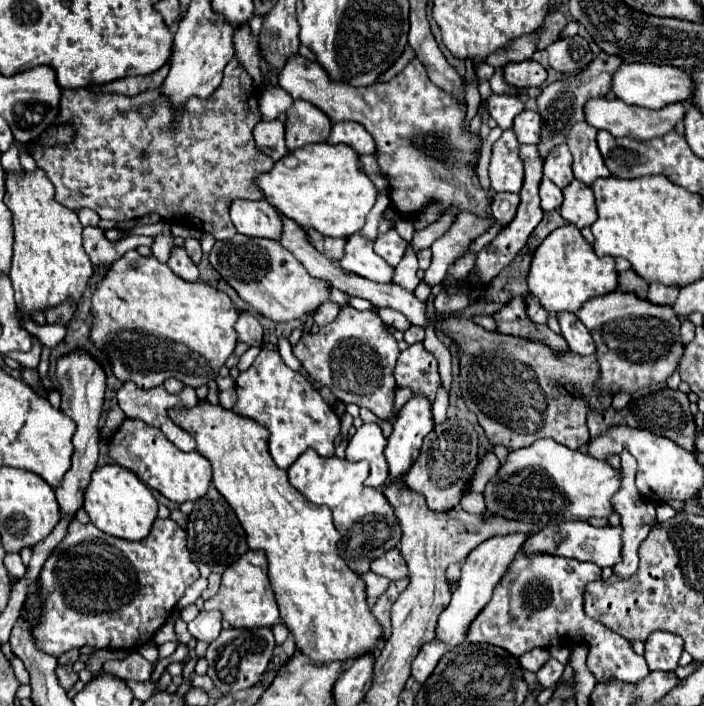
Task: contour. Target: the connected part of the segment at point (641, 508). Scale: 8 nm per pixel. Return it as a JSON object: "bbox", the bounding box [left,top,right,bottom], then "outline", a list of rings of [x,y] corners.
{"bbox":[613,470,655,578],"outline":[[[623,470],[623,482],[619,494],[615,496],[615,510],[621,516],[623,526],[623,562],[613,566],[615,576],[629,578],[637,572],[639,558],[637,548],[647,538],[649,530],[655,526],[655,503],[645,500],[633,482],[633,476]]]}

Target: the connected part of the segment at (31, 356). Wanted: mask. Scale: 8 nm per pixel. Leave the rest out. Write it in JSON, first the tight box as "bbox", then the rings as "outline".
{"bbox":[11,336,43,368],"outline":[[[33,336],[31,342],[33,342],[33,348],[29,352],[25,352],[25,354],[17,354],[17,352],[11,354],[13,360],[17,360],[19,364],[23,364],[27,368],[35,368],[39,364],[39,356],[41,356],[41,350],[43,350],[43,344],[41,344],[41,340],[37,336]]]}

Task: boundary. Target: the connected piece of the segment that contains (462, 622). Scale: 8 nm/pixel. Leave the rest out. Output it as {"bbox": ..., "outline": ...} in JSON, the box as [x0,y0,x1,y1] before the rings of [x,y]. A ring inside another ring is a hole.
{"bbox":[437,534,525,648],"outline":[[[509,534],[509,536],[495,536],[483,544],[479,544],[463,562],[461,566],[461,578],[457,590],[451,594],[449,606],[441,612],[437,620],[437,640],[441,640],[447,648],[461,646],[467,640],[469,628],[473,620],[479,616],[479,612],[489,604],[493,588],[499,584],[503,574],[507,572],[509,564],[513,562],[517,550],[525,542],[525,534]]]}

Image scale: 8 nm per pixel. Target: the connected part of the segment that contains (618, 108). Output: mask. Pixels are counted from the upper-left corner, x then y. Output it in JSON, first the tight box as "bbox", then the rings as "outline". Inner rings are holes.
{"bbox":[585,100,685,140],"outline":[[[589,100],[585,106],[585,120],[595,126],[597,130],[609,130],[613,136],[631,136],[631,138],[639,138],[639,140],[651,140],[651,138],[659,138],[665,136],[667,132],[675,130],[675,124],[681,122],[685,118],[685,106],[683,104],[667,104],[659,110],[651,110],[651,108],[639,108],[639,106],[627,106],[625,102],[615,100]]]}

